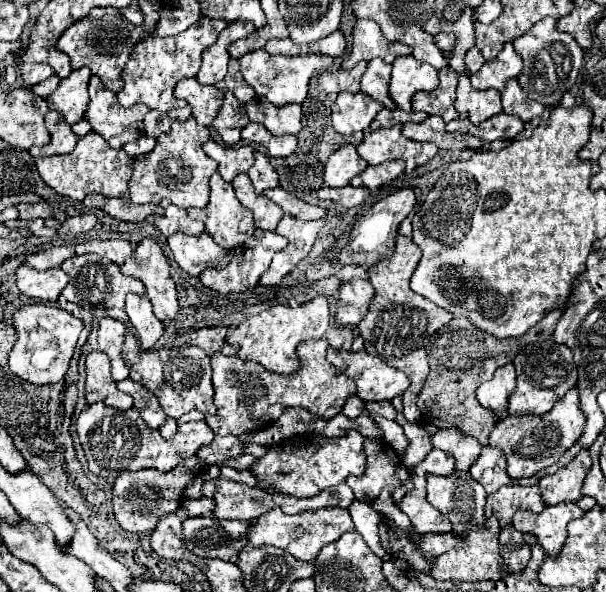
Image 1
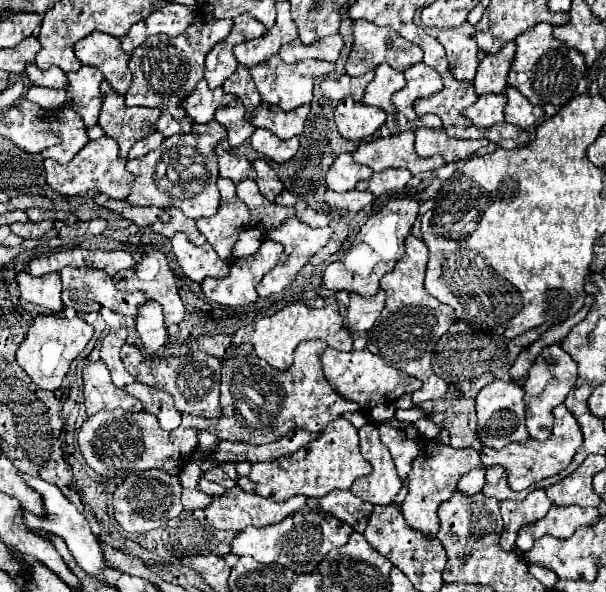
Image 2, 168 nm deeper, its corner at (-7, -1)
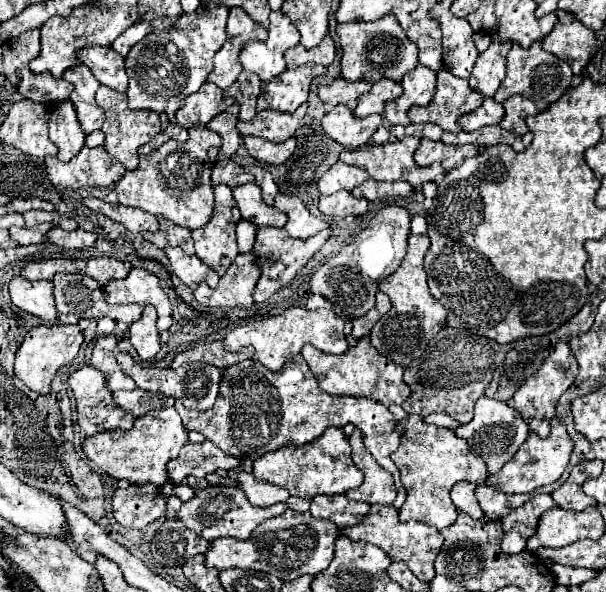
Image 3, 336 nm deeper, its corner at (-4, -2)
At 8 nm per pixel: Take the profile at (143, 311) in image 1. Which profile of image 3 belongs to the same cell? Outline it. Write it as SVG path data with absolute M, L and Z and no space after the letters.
M146 305L140 321L130 325L128 339L142 363L148 363L160 351L160 337L156 329L156 309L152 305Z

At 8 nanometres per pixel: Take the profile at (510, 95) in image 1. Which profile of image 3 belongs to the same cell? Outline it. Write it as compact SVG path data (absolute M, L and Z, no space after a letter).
M512 95L508 101L504 101L504 109L506 109L506 115L500 121L500 127L506 129L506 131L514 131L516 135L522 137L528 131L526 117L530 113L536 113L534 103L520 97L520 95Z

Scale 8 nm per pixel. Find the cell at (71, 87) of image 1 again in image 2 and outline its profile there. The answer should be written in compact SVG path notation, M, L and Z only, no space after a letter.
M81 66L79 72L67 74L69 86L67 86L67 104L79 112L85 126L95 126L99 112L101 112L101 70L91 66Z

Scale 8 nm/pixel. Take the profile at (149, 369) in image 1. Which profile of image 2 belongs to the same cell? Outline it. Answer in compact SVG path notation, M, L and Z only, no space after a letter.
M125 344L121 348L121 360L129 374L137 382L153 386L157 390L165 390L175 398L175 408L181 414L219 418L219 382L221 382L221 362L219 358L205 352L189 352L183 356L145 356L135 344Z

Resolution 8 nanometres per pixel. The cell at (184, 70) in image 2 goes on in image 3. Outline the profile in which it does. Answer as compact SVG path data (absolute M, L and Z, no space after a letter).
M220 3L200 5L194 13L182 15L176 27L158 31L158 33L148 33L140 43L136 43L136 47L132 47L132 51L126 57L126 73L130 77L130 85L126 91L128 105L132 109L150 109L156 113L174 115L184 105L184 99L192 95L208 79L212 71L212 59L216 51L220 51L226 39L226 19L228 19L229 10L228 7L220 7Z

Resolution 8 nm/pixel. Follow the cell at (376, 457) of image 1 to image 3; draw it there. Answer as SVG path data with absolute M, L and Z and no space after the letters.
M352 431L348 437L348 443L352 447L352 461L354 465L364 473L364 483L358 489L346 491L344 495L352 501L364 501L364 503L380 503L380 505L392 505L396 499L394 479L388 471L384 471L376 459L372 459L370 451L362 443L362 431Z

